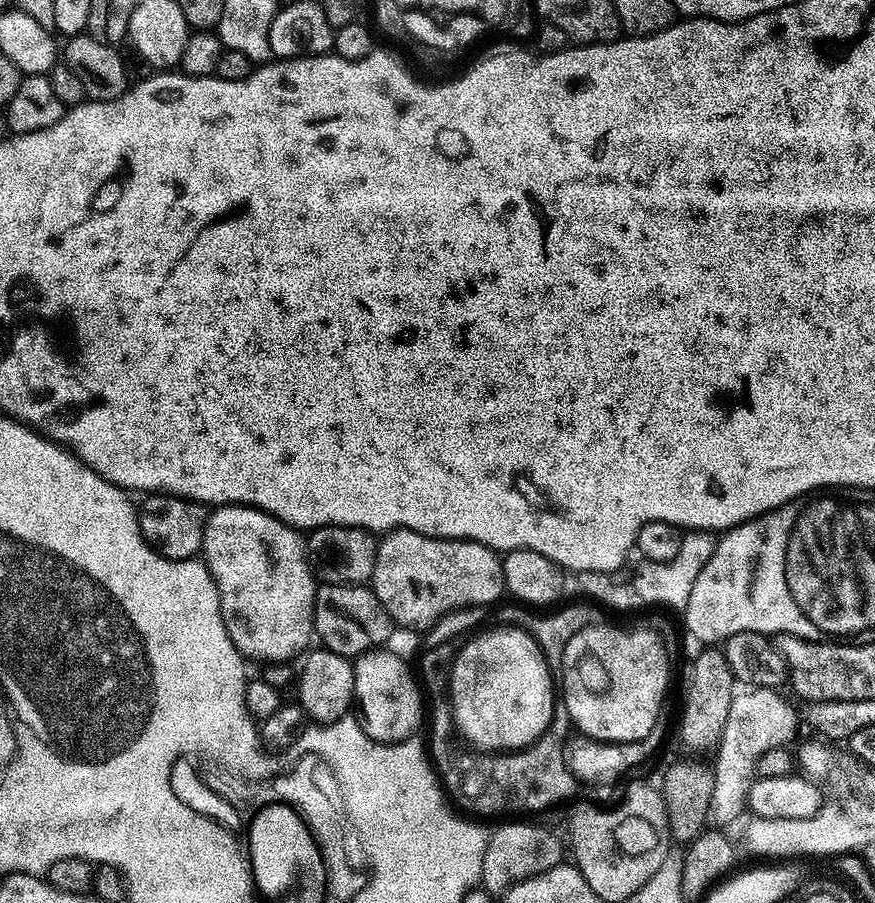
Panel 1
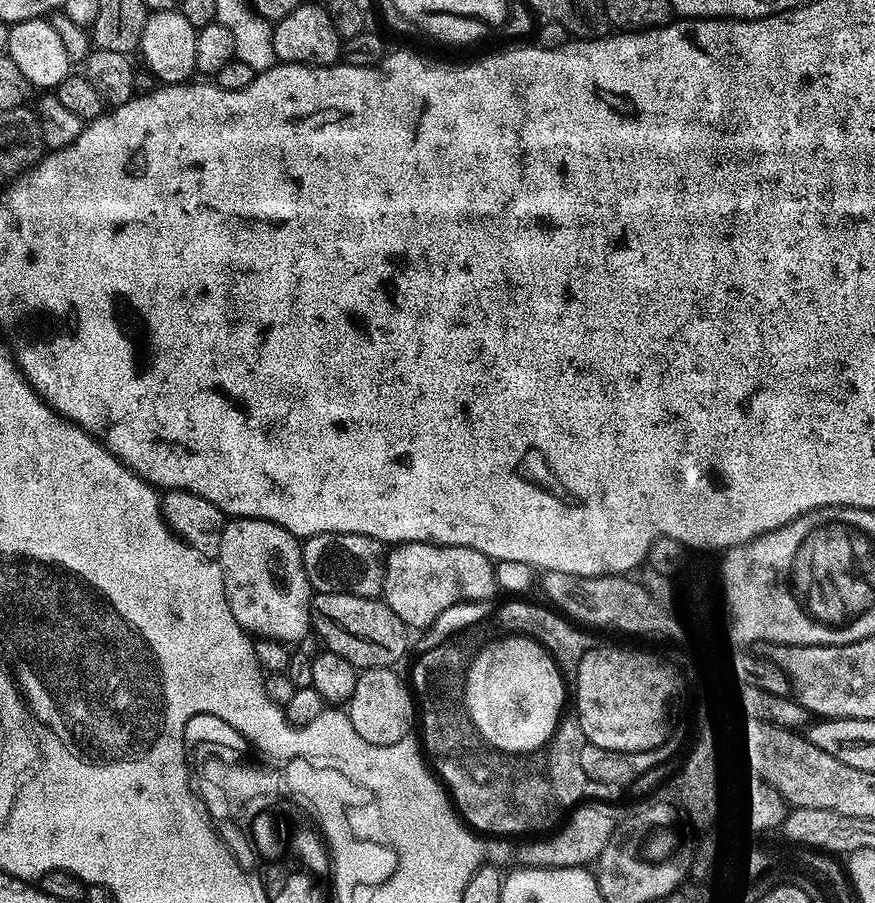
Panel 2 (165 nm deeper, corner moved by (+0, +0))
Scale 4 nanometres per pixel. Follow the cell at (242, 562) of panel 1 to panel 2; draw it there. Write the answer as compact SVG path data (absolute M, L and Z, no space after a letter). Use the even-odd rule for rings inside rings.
M232 518L224 525L218 559L226 586L224 599L245 633L281 642L309 635L310 589L297 537L274 522Z

